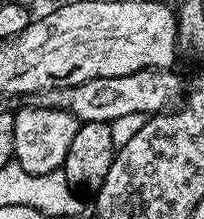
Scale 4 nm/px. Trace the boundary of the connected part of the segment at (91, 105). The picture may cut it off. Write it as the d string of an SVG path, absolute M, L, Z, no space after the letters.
M157 69L154 71L139 71L126 73L122 77L94 77L90 81L82 81L77 87L55 87L45 91L35 91L26 96L29 107L53 107L56 111L69 111L76 116L80 123L110 123L118 117L125 117L130 113L142 113L149 117L165 110L172 109L182 99L182 79L175 75L172 69Z

